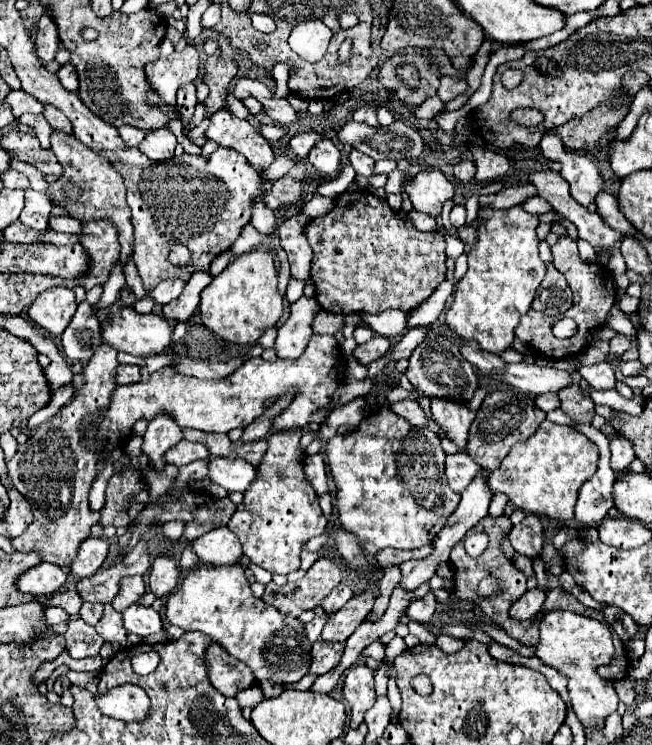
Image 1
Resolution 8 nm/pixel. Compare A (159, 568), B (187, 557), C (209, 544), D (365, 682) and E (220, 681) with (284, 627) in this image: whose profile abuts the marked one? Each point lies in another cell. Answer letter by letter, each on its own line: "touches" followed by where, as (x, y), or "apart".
A: touches (177, 585)
B: touches (191, 569)
C: touches (218, 566)
D: apart
E: touches (238, 659)

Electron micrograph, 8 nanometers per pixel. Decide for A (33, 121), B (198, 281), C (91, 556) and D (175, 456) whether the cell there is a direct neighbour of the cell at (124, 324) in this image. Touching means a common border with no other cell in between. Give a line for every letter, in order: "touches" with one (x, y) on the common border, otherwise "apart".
A: apart
B: touches (167, 319)
C: apart
D: apart

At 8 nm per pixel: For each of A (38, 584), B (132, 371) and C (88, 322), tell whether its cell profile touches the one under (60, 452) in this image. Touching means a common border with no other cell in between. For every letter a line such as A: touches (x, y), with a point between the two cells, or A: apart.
A: touches (55, 564)
B: touches (114, 376)
C: touches (93, 353)

